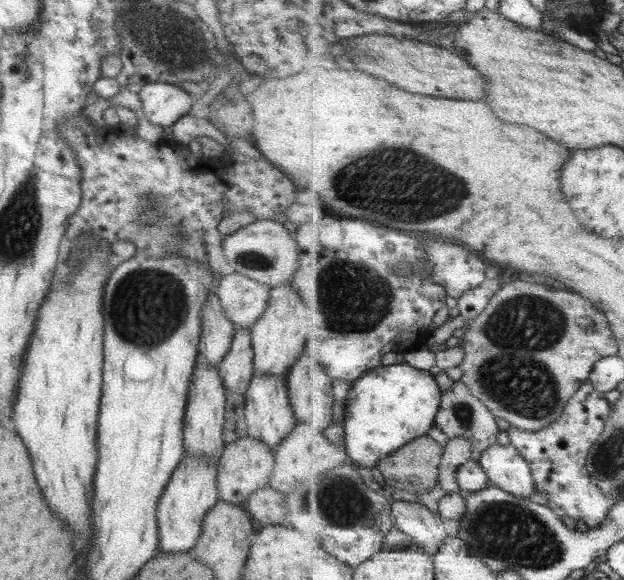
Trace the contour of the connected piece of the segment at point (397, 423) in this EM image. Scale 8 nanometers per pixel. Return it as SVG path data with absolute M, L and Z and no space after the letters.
M408 363L381 366L367 372L341 394L340 419L345 425L346 451L350 461L359 467L374 469L375 464L391 453L407 446L408 443L423 436L436 427L443 391L430 371L416 369Z

